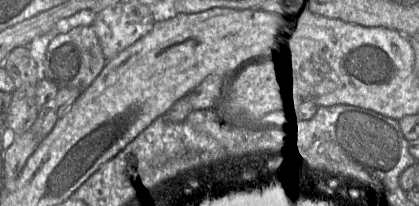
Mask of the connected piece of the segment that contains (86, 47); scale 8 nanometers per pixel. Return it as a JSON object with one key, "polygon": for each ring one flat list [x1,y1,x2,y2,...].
{"polygon":[[81,26,66,34,57,35,50,42,41,68,41,78,52,81,60,89,74,87,84,91,102,72,107,62,93,28]]}

